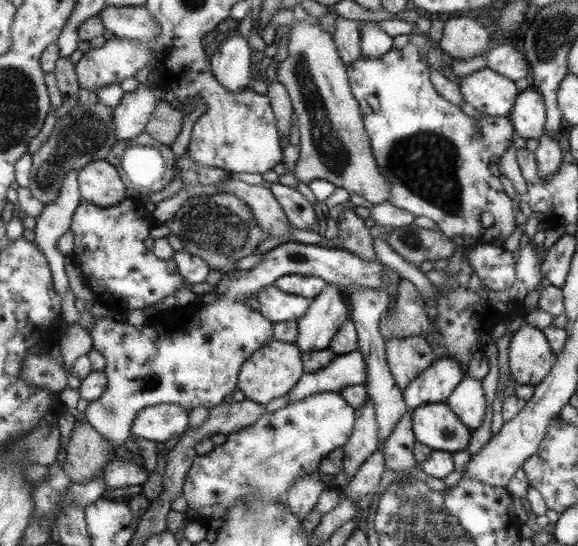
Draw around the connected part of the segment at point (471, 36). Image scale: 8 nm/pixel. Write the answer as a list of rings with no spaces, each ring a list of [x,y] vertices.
[[[467,16],[445,19],[439,48],[453,60],[465,61],[486,53],[489,33]]]

